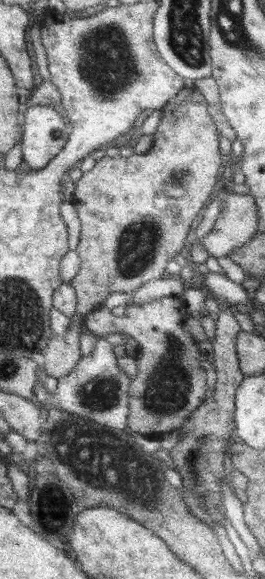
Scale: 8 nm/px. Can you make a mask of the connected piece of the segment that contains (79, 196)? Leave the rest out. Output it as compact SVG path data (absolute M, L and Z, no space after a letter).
M182 88L170 101L161 109L162 120L156 133L153 135L154 142L152 147L144 155L130 155L130 157L104 157L94 165L93 169L86 171L82 177L75 182L76 189L72 195L71 203L78 212L78 217L81 223L81 231L79 236L79 244L77 246L76 254L80 257L80 270L69 282L74 288L77 295L77 308L76 313L86 315L95 309L98 309L106 301L106 297L112 292L124 292L128 294L131 291L137 290L146 282L154 281L166 274L166 265L174 260L180 254L180 250L185 246L188 231L192 221L196 219L199 212L203 212L209 204L210 196L214 193L214 186L218 182L218 170L229 161L224 158L220 152L218 136L220 136L213 120L209 115L209 108L205 97L195 88Z

